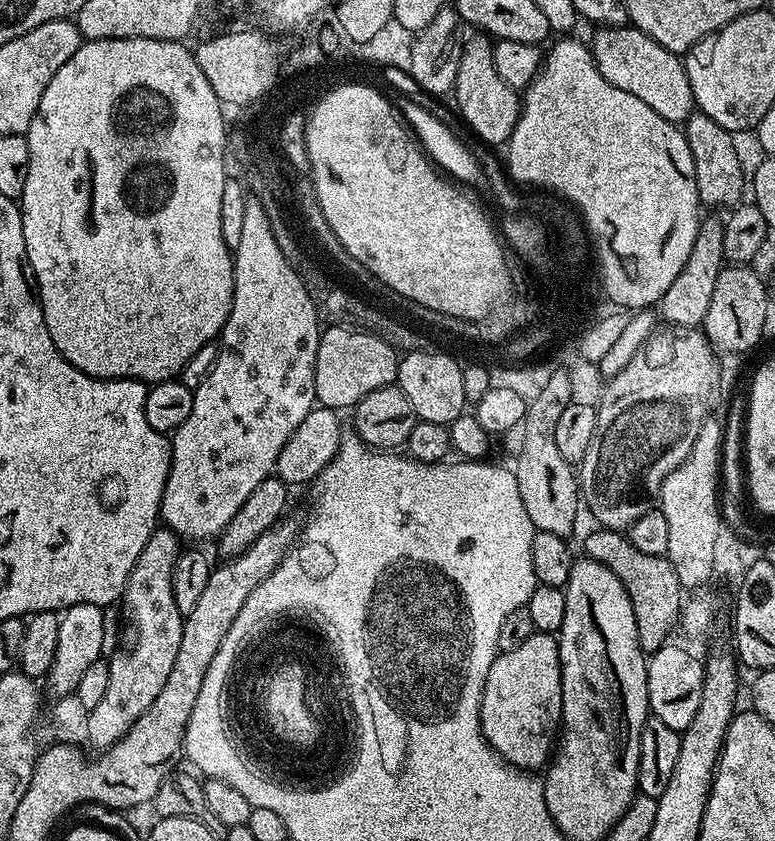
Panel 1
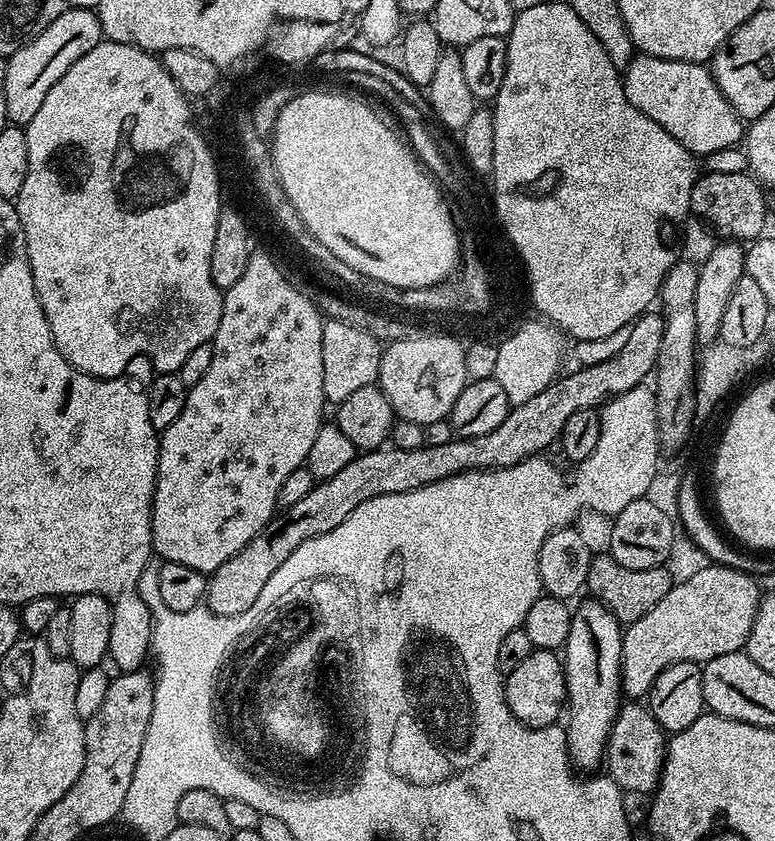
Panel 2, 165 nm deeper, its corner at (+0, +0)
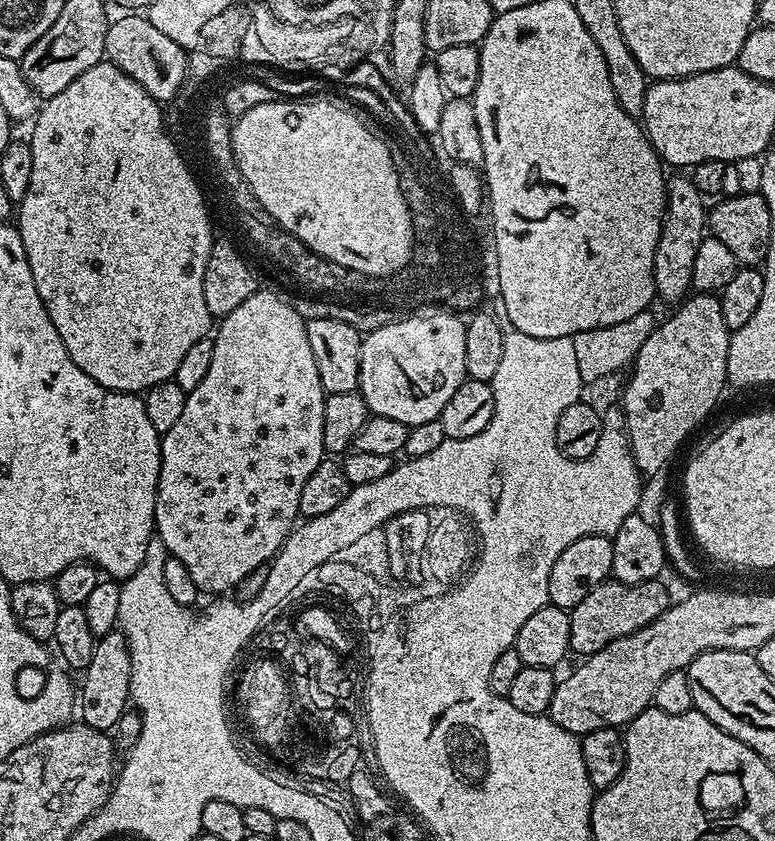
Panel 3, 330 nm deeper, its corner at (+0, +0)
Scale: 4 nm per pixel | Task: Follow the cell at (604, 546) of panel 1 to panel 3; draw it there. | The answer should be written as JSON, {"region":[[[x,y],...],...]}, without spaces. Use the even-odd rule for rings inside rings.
{"region":[[[609,578],[604,583],[594,586],[582,602],[570,612],[570,649],[573,653],[581,652],[587,658],[601,652],[610,642],[618,638],[626,638],[638,630],[642,630],[654,618],[658,618],[669,606],[667,592],[657,579],[623,584],[620,580]]]}

